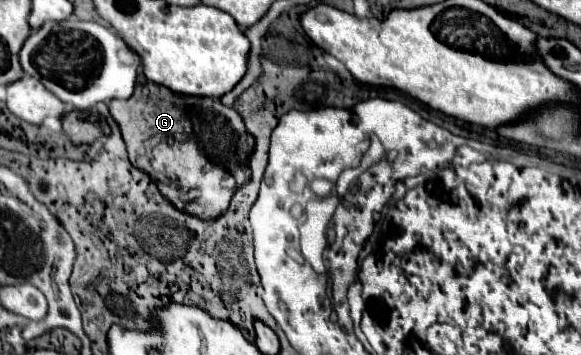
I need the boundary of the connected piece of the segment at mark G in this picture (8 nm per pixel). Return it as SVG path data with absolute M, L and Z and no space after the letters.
M148 82L142 86L138 84L128 100L112 100L110 112L122 130L124 142L128 144L130 160L136 168L142 168L138 164L138 158L142 156L144 144L150 142L152 168L148 168L148 176L156 182L160 194L166 200L170 200L180 212L186 212L200 220L216 220L228 210L234 192L252 178L248 160L254 152L254 138L246 130L242 116L234 108L224 106L216 98L182 96L182 94L174 94L166 86Z

